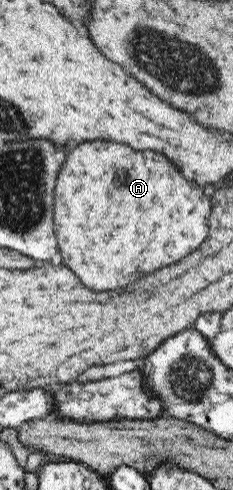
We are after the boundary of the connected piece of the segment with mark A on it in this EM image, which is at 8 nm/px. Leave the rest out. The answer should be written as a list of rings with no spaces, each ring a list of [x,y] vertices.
[[[87,141],[83,144],[71,146],[66,153],[65,162],[61,166],[57,182],[54,188],[54,233],[57,237],[58,250],[63,256],[63,264],[67,268],[71,268],[79,280],[95,292],[103,292],[103,290],[115,290],[115,288],[125,288],[131,282],[163,268],[169,266],[181,258],[185,258],[187,254],[191,254],[193,250],[197,250],[197,246],[203,244],[203,240],[207,238],[207,224],[209,224],[209,214],[211,214],[211,202],[209,198],[203,194],[203,188],[199,188],[193,182],[187,182],[183,178],[183,174],[159,152],[151,152],[151,150],[131,150],[125,144],[113,141]]]

